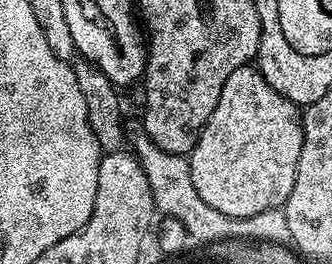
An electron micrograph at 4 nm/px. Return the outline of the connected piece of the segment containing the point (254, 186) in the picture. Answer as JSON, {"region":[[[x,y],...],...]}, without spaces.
{"region":[[[254,66],[233,69],[233,73],[229,73],[229,81],[225,81],[225,89],[221,89],[213,117],[209,117],[203,126],[197,145],[190,153],[193,183],[206,204],[231,218],[249,218],[257,213],[265,213],[266,210],[282,208],[289,193],[293,193],[302,144],[300,108],[281,97],[281,93],[277,93],[277,89],[273,89],[273,85],[269,85],[269,81],[265,81],[263,74]]]}

